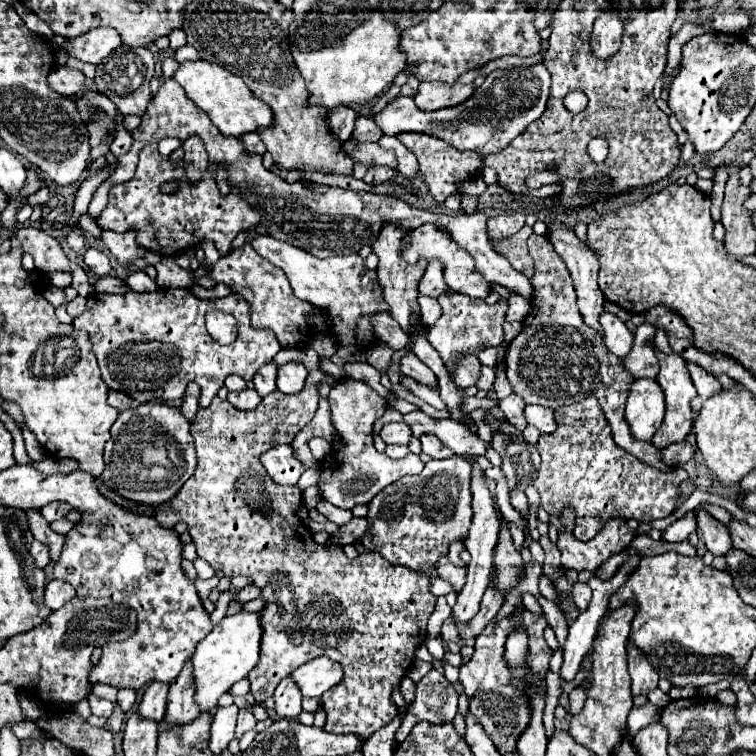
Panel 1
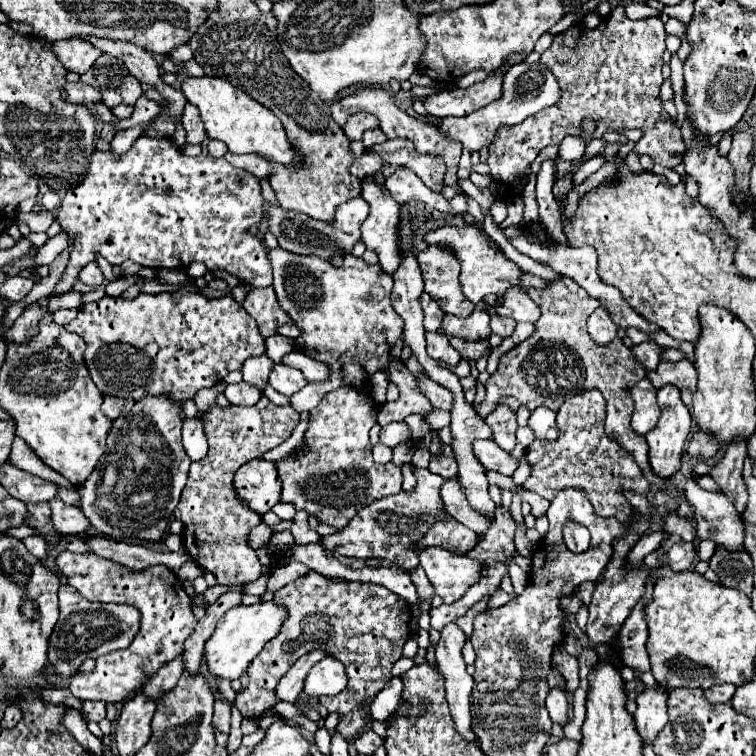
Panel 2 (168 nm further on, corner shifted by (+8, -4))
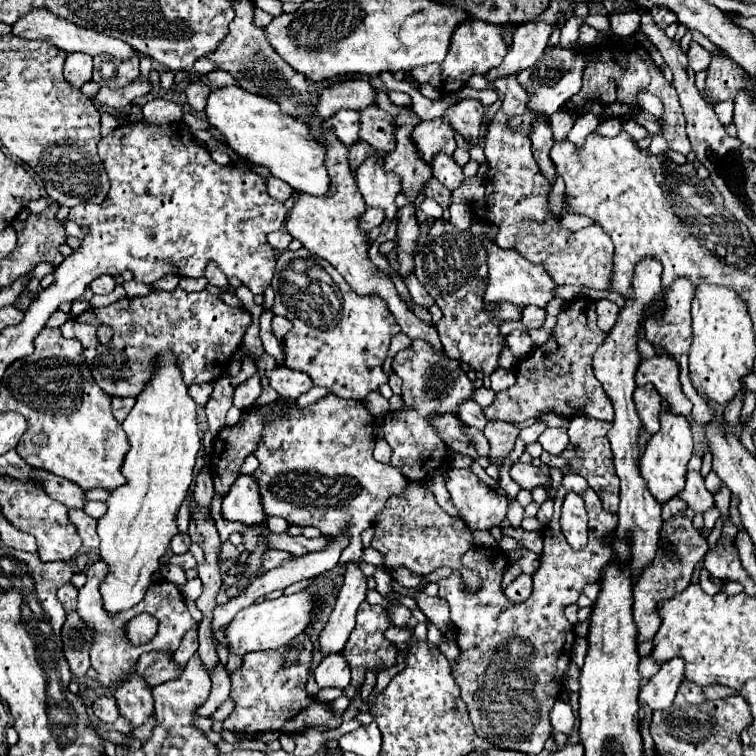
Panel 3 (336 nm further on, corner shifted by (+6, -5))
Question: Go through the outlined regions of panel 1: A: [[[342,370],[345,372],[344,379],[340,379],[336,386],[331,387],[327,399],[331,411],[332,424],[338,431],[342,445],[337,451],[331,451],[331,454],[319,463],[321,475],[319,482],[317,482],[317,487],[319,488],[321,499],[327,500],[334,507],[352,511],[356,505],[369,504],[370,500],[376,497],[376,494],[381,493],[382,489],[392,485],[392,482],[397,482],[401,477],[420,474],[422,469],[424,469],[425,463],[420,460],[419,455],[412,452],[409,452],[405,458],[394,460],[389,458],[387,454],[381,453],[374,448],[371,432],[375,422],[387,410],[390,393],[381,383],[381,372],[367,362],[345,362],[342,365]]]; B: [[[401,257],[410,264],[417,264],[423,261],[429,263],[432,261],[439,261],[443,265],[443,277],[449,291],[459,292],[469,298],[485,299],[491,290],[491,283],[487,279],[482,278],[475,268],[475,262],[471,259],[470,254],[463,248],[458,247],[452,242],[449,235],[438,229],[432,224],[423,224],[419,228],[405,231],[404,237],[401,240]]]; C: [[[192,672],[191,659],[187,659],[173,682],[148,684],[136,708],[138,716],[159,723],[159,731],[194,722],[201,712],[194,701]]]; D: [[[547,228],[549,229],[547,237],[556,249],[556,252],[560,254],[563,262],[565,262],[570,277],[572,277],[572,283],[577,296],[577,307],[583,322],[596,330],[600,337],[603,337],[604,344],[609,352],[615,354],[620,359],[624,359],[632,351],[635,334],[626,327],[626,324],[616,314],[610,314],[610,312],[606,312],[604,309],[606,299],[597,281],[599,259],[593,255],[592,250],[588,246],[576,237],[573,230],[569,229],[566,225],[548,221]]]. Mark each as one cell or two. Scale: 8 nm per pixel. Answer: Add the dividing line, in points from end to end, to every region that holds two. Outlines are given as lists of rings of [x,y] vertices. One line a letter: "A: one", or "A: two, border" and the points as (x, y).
A: two, border (345, 377), (363, 379), (382, 398), (387, 400)
B: one
C: two, border (169, 683), (165, 710), (159, 723)
D: two, border (604, 311), (598, 318), (598, 324), (601, 327), (603, 336)

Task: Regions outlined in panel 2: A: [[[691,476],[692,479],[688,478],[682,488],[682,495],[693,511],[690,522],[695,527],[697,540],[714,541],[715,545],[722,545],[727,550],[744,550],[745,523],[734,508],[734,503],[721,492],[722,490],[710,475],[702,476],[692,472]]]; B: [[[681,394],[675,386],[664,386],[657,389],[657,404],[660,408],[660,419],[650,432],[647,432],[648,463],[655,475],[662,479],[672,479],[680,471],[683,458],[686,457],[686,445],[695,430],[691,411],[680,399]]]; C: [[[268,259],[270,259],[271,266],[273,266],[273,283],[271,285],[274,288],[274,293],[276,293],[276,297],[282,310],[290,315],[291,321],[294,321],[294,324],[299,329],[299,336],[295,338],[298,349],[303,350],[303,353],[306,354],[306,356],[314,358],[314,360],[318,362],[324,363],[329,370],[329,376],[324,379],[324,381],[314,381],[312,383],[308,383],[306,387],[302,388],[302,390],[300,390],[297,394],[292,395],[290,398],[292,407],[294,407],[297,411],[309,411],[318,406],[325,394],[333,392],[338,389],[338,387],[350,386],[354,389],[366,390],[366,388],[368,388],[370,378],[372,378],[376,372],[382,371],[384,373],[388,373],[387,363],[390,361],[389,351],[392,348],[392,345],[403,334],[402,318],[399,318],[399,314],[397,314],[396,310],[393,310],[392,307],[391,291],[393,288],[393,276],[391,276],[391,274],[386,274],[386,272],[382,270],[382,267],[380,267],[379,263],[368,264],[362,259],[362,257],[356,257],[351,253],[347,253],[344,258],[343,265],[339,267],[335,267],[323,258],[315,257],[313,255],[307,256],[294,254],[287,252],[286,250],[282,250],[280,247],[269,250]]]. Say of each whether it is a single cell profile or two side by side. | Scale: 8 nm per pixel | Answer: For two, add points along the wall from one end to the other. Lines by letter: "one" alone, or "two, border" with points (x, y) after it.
A: two, border (692, 479), (703, 489), (720, 492)
B: one
C: one

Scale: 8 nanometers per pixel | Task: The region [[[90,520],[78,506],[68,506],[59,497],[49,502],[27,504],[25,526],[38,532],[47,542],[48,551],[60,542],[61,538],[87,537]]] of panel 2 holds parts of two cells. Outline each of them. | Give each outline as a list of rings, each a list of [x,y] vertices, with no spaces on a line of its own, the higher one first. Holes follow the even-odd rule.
[[[59,497],[49,500],[54,529],[65,538],[87,537],[90,520],[78,506],[68,506]]]
[[[37,502],[27,504],[25,526],[30,526],[38,532],[39,537],[47,542],[48,551],[64,538],[63,534],[58,533],[52,524],[51,509],[49,502]]]

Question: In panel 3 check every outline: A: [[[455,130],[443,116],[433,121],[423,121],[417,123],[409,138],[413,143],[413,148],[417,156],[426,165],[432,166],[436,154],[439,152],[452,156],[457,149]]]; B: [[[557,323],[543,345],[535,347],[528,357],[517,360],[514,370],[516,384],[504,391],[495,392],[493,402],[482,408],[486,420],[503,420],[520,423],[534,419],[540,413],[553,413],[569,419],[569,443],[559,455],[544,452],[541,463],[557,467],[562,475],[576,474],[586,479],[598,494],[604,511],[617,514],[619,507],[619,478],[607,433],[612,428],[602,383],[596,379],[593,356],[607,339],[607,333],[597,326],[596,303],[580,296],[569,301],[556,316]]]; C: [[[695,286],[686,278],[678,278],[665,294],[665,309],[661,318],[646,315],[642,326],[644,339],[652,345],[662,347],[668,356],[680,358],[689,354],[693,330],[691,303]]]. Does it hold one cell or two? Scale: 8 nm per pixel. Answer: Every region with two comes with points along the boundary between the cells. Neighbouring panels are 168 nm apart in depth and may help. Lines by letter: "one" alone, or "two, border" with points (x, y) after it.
A: one
B: two, border (569, 419), (578, 414), (589, 414), (599, 419)
C: one

